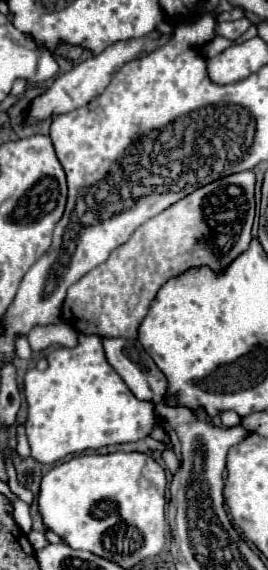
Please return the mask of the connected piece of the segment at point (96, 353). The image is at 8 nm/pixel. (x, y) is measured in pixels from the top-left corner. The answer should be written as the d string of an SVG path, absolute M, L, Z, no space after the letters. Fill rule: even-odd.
M79 334L77 348L51 350L47 362L47 370L39 372L33 368L25 374L25 396L29 404L25 428L31 456L39 464L55 464L69 454L111 444L137 442L155 428L151 402L139 402L107 364L101 338Z

